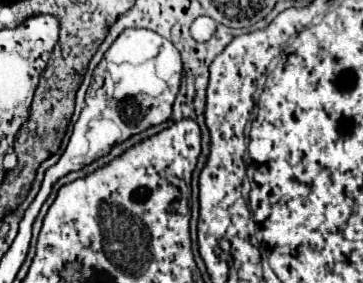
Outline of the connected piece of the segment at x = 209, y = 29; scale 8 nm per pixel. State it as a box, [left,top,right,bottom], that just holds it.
[191,17,216,42]

